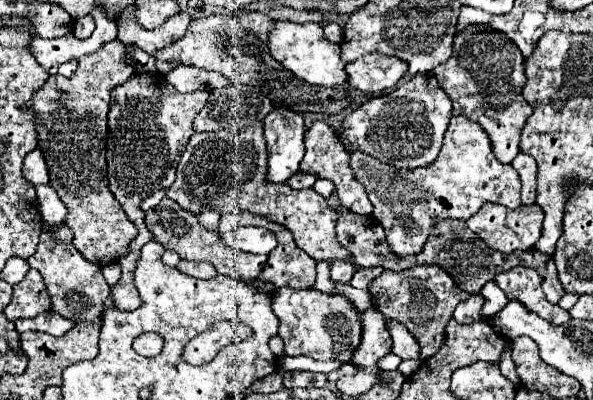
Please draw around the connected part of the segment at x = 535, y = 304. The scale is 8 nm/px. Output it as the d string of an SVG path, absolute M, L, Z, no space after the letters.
M513 267L513 271L505 271L495 277L495 283L505 291L509 299L521 301L529 311L547 319L553 325L565 325L571 321L569 311L553 305L545 299L541 291L541 279L537 271L529 267Z

